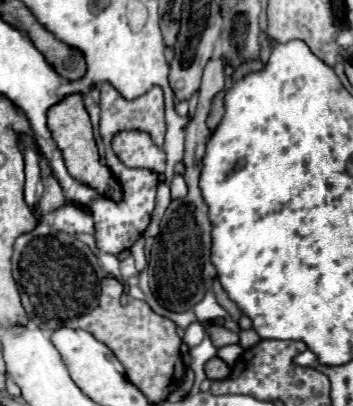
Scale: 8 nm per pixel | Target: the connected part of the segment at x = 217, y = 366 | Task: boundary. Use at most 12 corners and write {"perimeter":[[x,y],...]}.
{"perimeter":[[212,358],[206,362],[206,376],[222,380],[230,374],[224,360]]}

